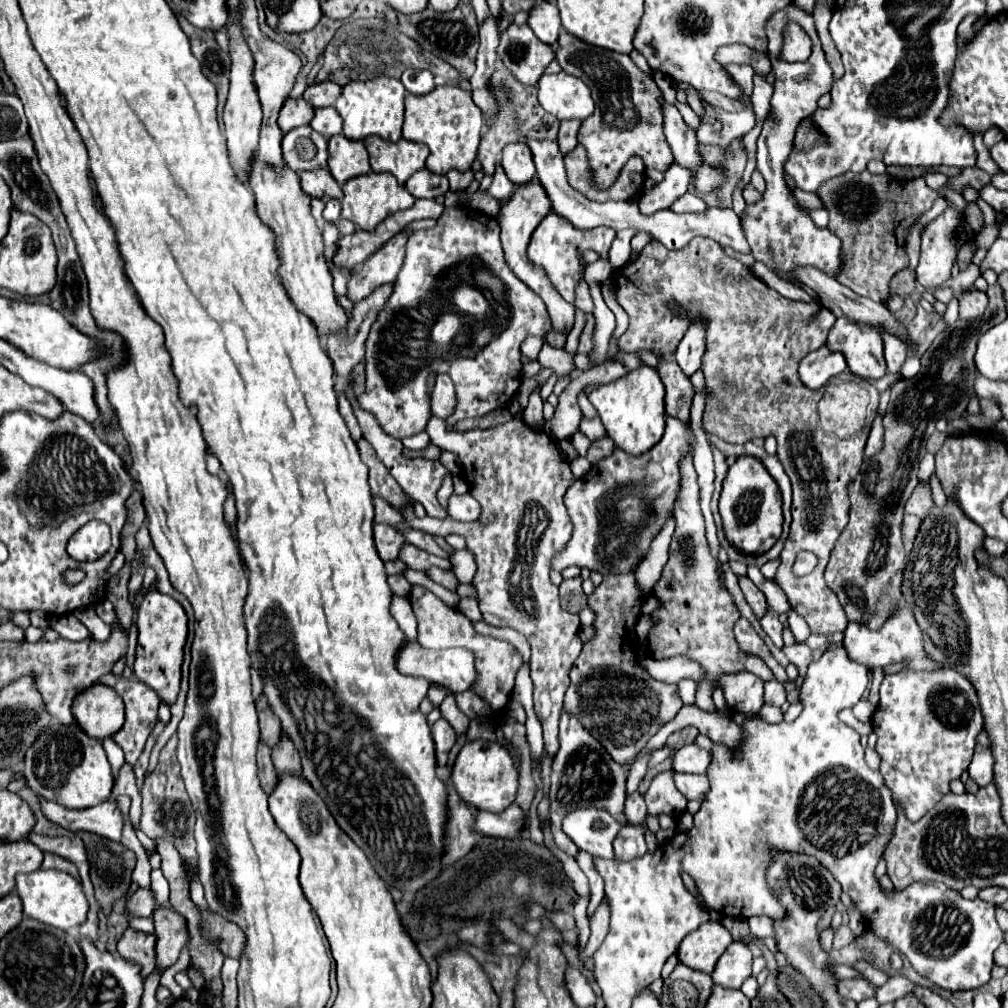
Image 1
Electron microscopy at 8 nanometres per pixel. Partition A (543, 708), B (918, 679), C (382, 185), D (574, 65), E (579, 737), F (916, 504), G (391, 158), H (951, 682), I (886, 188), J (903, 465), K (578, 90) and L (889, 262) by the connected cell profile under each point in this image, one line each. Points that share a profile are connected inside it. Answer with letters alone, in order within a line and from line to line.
A
B H
C
D
E
F
G
I L
J
K

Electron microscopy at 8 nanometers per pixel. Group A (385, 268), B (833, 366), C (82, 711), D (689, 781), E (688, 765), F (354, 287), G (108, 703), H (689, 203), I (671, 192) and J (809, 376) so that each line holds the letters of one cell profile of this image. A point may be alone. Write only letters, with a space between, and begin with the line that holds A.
A F
B J
C G
D
E
H
I

